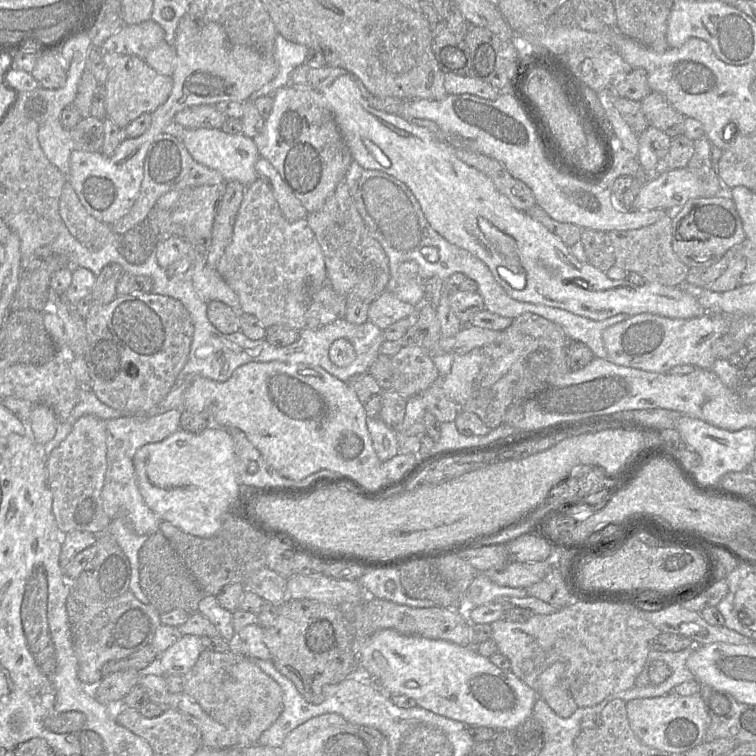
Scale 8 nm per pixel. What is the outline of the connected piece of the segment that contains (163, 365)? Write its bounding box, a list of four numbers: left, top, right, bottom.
[83,292,194,416]

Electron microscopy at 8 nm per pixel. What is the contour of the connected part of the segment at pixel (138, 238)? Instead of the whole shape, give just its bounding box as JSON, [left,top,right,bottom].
[121,220,160,264]

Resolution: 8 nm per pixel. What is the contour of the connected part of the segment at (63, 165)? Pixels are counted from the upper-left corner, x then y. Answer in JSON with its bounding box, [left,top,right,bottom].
[39,119,74,175]

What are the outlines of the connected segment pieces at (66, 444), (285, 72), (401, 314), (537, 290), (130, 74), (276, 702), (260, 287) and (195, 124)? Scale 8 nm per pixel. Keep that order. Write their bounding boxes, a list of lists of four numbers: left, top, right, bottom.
[[47,415,111,535],[250,33,309,101],[368,290,417,329],[322,74,706,321],[102,52,173,128],[183,650,284,748],[216,179,328,330],[174,104,227,129]]

